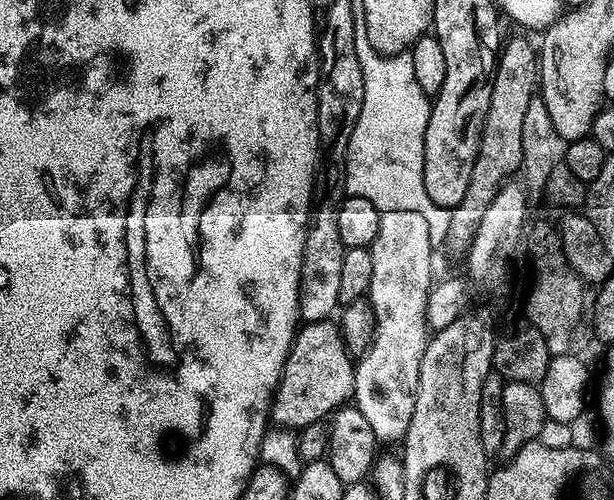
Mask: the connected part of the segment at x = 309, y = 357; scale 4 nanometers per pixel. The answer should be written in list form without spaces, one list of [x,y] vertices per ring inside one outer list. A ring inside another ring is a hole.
[[[334,320],[313,321],[304,324],[295,334],[289,355],[285,359],[283,373],[279,376],[279,385],[271,398],[270,420],[280,430],[298,431],[299,455],[303,465],[324,460],[327,451],[328,426],[319,420],[330,418],[336,409],[348,404],[355,395],[356,362],[347,354],[343,337],[339,334],[338,324]]]

